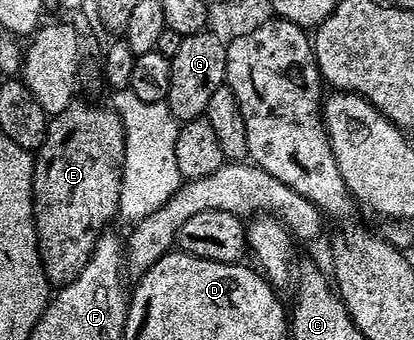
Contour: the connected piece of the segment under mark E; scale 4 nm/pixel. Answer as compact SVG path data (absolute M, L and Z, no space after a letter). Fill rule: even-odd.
M60 114L50 119L43 146L37 149L33 161L33 225L37 228L37 249L41 255L41 265L45 271L45 279L54 285L70 284L87 266L91 254L95 250L95 242L101 237L102 232L110 227L109 224L118 215L121 167L125 157L125 132L69 132L69 116Z

